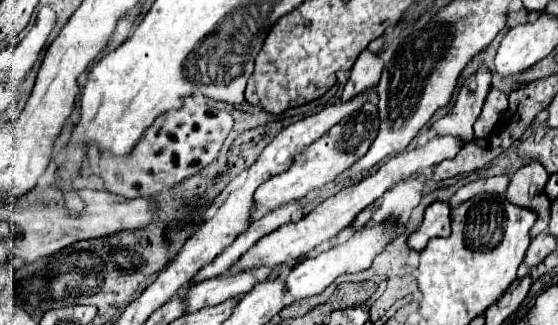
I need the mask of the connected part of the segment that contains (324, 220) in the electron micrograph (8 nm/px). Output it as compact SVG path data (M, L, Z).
M442 136L442 138L430 138L424 146L414 148L410 152L402 152L396 154L392 158L388 158L378 172L366 176L364 180L342 188L336 196L324 200L322 204L318 204L310 214L306 214L304 218L300 218L298 222L290 222L284 224L282 228L274 230L270 236L264 236L254 248L250 248L252 252L246 252L246 256L242 256L242 260L238 260L238 264L232 270L238 268L256 268L256 266L278 266L284 264L292 258L300 258L304 254L308 254L310 250L314 250L316 246L330 242L338 236L340 230L348 228L352 224L352 220L356 218L358 212L362 212L366 206L370 206L372 202L376 202L386 190L390 190L396 182L412 176L418 168L426 168L426 166L436 166L446 158L454 158L460 152L462 144L458 144L458 140L454 140L452 136Z

